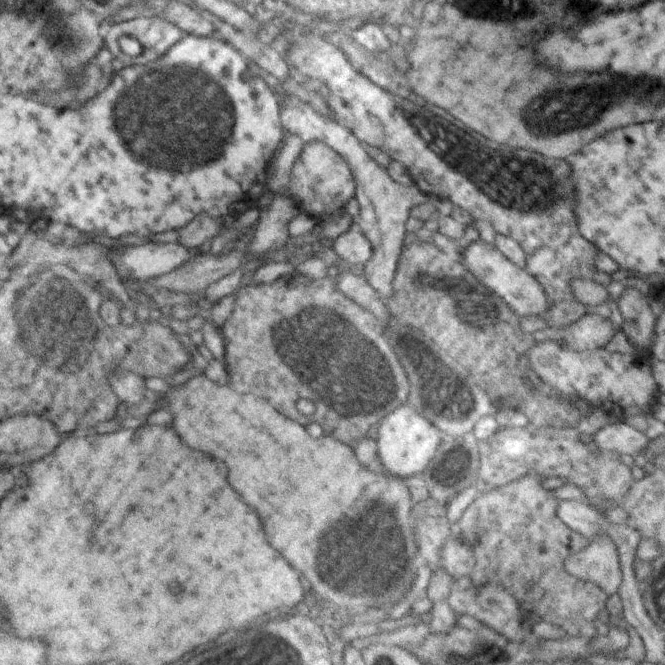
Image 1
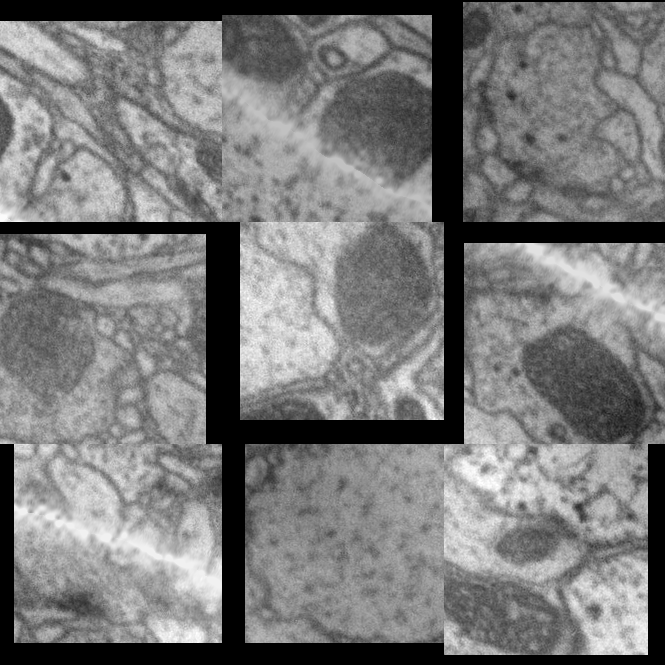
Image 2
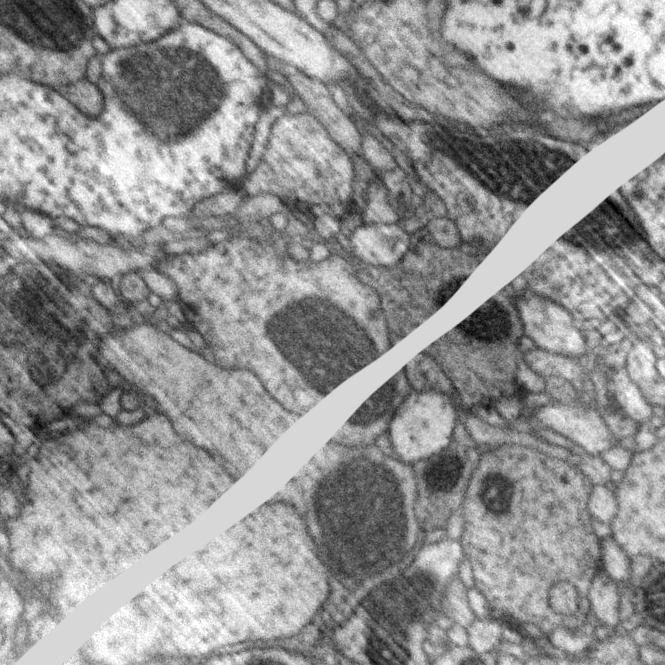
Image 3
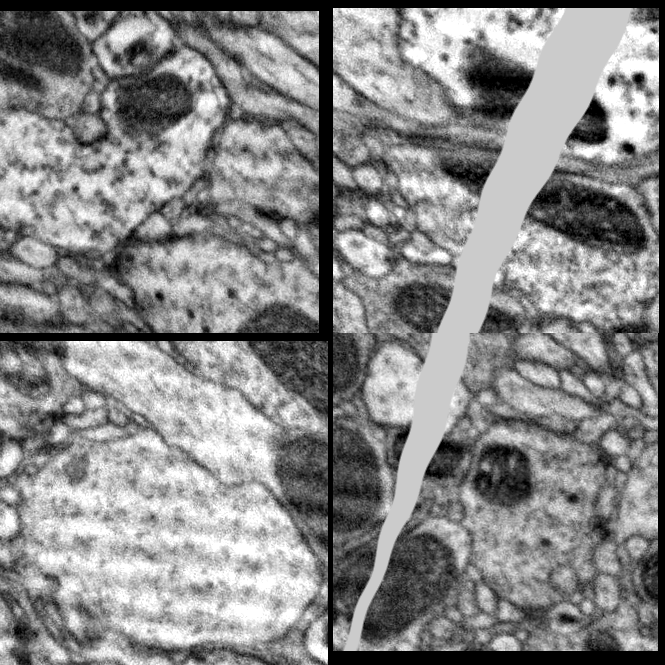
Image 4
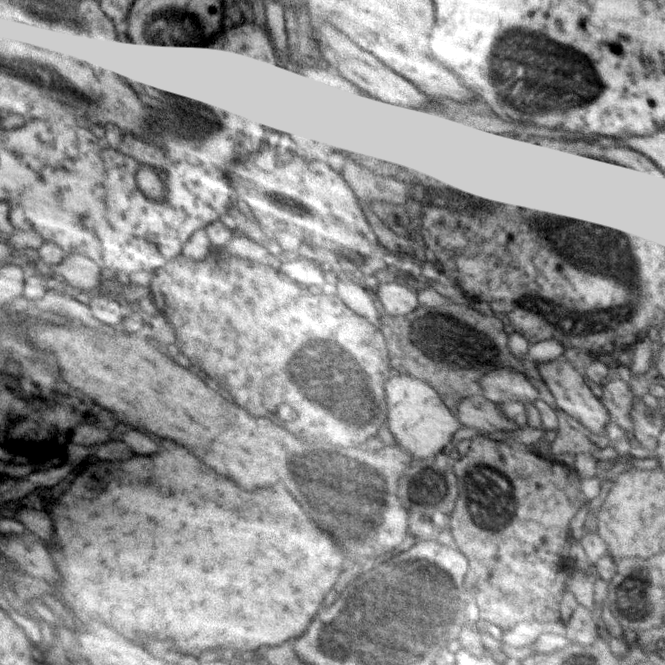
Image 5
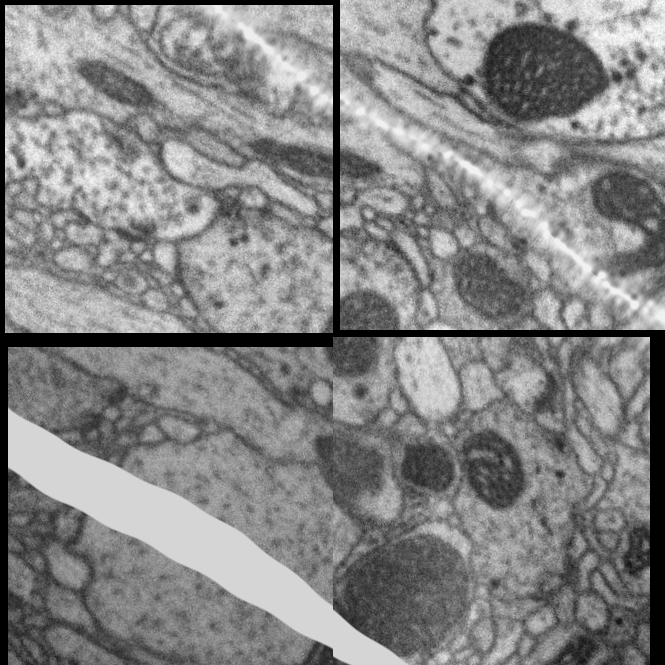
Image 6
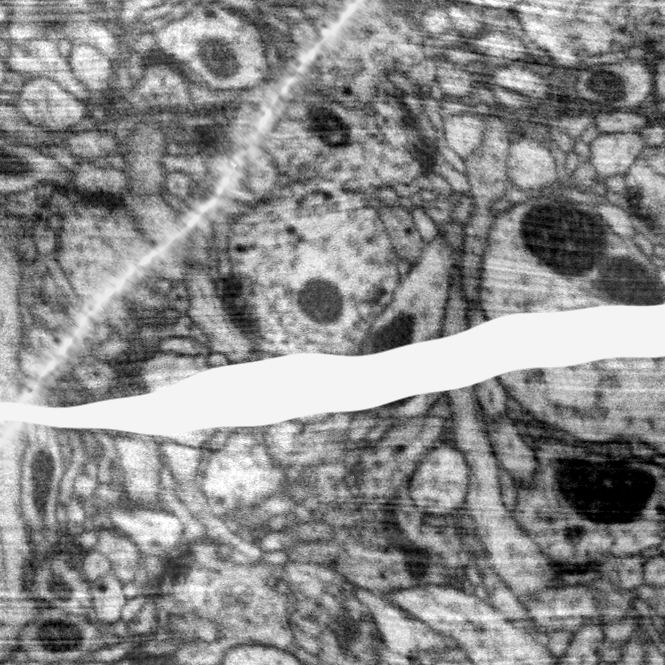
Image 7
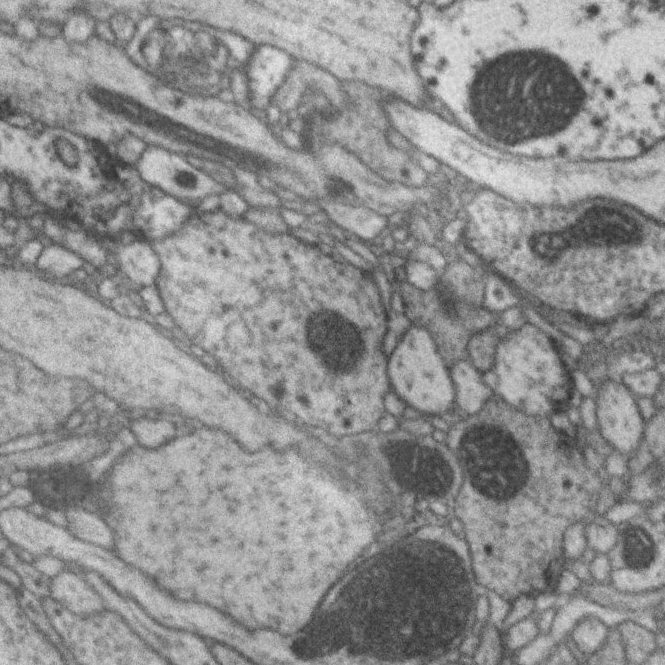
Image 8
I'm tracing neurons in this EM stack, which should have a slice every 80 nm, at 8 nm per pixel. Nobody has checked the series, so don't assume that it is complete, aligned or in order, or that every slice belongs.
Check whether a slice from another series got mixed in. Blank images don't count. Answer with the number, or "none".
7

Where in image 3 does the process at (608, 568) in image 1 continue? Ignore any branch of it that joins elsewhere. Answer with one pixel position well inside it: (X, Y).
(604, 601)

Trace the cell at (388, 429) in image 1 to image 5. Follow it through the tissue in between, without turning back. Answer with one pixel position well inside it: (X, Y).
(419, 421)

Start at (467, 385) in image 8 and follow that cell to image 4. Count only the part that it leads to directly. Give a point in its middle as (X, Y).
(516, 391)

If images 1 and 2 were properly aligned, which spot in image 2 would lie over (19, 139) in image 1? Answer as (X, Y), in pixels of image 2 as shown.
(237, 157)

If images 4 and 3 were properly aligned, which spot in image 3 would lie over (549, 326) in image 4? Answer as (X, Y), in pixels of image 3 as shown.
(543, 321)

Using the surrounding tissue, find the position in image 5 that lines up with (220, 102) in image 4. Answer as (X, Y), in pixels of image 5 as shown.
(259, 132)

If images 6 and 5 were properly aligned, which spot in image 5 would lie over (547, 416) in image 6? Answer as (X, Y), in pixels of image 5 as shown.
(545, 439)

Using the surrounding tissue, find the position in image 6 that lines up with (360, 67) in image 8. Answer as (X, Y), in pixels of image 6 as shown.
(369, 48)

